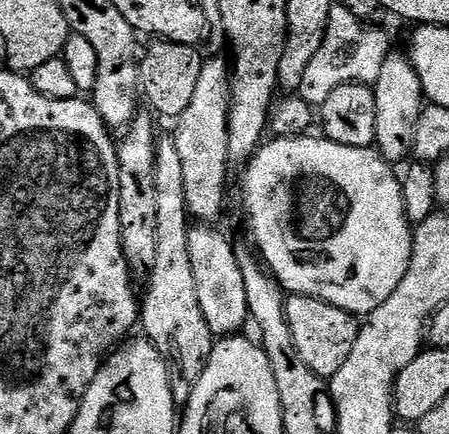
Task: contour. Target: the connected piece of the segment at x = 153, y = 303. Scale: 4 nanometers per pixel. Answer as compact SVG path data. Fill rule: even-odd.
M164 136L157 139L158 155L158 193L161 195L161 218L158 228L158 244L156 258L149 274L150 288L140 302L140 326L146 329L145 337L153 342L157 350L168 356L172 363L172 378L175 391L186 392L200 380L208 364L214 347L216 335L210 331L208 320L204 318L204 312L200 306L200 296L196 294L196 276L192 272L192 256L188 250L188 211L186 208L186 193L184 192L184 176L180 166L180 152L173 137Z

